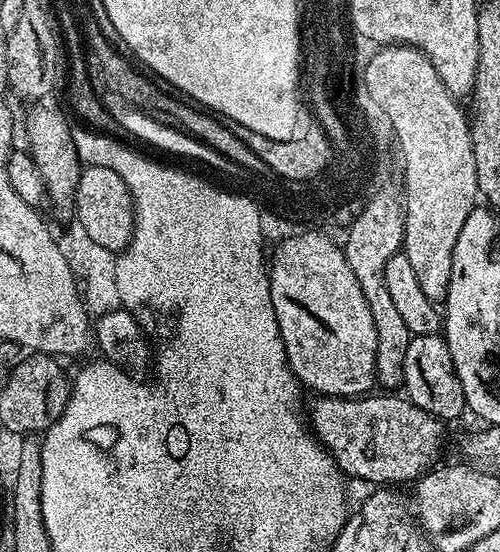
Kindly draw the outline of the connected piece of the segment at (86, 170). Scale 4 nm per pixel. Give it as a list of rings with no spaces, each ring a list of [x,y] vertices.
[[[85,165],[76,186],[72,208],[78,211],[76,220],[97,245],[115,254],[126,251],[134,233],[134,203],[128,186],[124,186],[124,178],[120,178],[116,170],[108,166]]]

